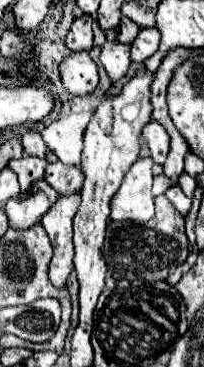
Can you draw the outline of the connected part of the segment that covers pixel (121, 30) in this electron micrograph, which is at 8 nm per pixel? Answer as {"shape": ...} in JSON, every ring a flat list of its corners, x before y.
{"shape":[[122,16,120,26,116,28,116,40,124,42,124,44,130,44,138,36,138,30,140,30,138,24,134,24,132,20,128,20,126,16]]}

